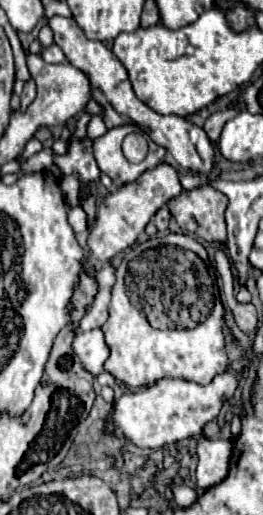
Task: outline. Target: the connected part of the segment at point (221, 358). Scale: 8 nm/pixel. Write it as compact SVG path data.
M124 258L116 268L118 280L112 288L112 302L108 306L110 318L102 326L106 344L110 346L110 358L106 360L104 370L130 388L152 386L156 380L164 376L208 384L216 374L228 368L224 340L224 306L219 290L214 291L214 308L206 322L198 324L192 330L156 330L148 324L148 320L144 320L140 312L136 312L136 308L132 308L127 296L124 280L129 261L130 258Z

